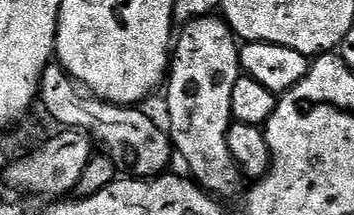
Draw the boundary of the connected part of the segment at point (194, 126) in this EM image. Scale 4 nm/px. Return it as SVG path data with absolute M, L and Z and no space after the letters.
M221 16L201 17L181 26L172 45L168 80L164 85L165 124L175 154L190 168L189 176L219 199L234 197L238 192L239 196L244 189L244 174L232 159L226 138L232 124L232 91L241 73L239 42Z

